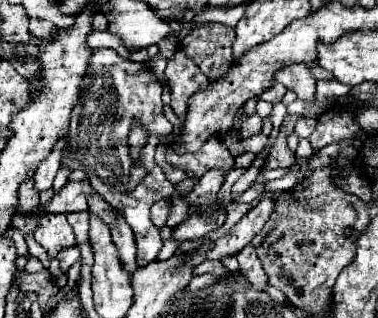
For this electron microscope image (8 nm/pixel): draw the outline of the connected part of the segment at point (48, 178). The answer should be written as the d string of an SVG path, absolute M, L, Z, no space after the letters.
M60 139L60 143L56 143L56 147L52 147L52 153L48 155L48 159L44 159L44 163L40 163L40 167L34 173L34 181L36 181L36 189L38 191L46 191L48 187L52 187L52 181L56 177L56 171L60 167L62 161L62 153L66 149L68 141Z

